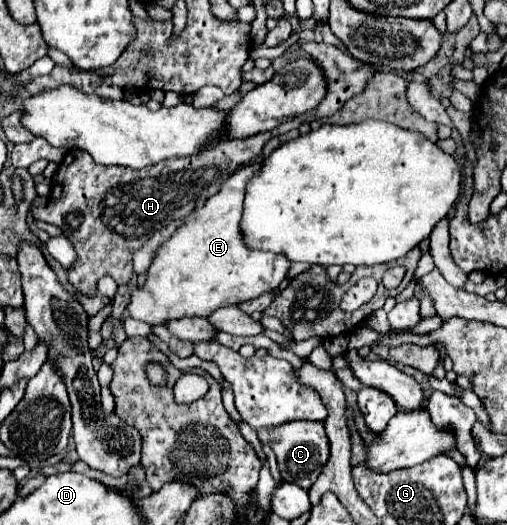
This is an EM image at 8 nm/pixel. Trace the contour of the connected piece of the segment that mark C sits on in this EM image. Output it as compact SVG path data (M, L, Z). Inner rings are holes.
M291 421L277 429L259 429L257 435L263 445L269 445L273 449L283 481L295 483L303 489L309 489L317 481L321 469L329 459L329 441L325 427L319 421Z

